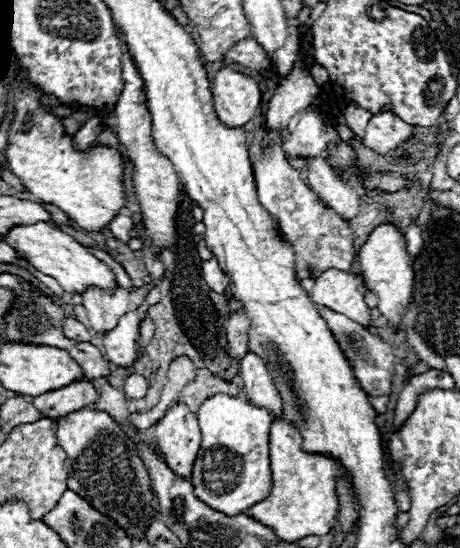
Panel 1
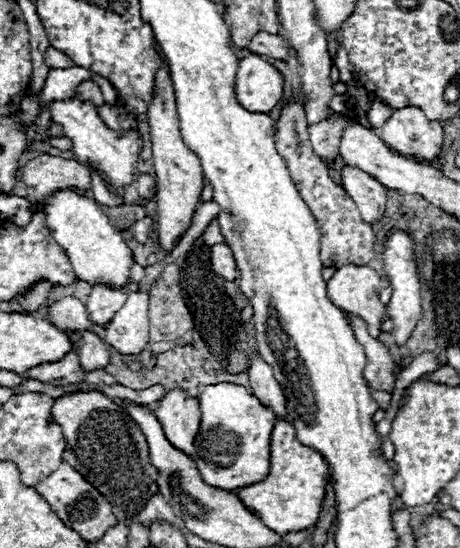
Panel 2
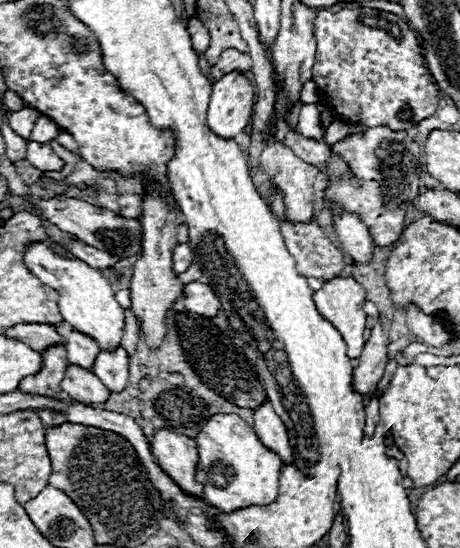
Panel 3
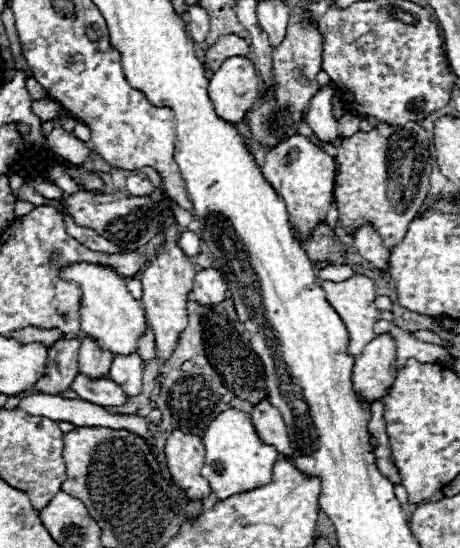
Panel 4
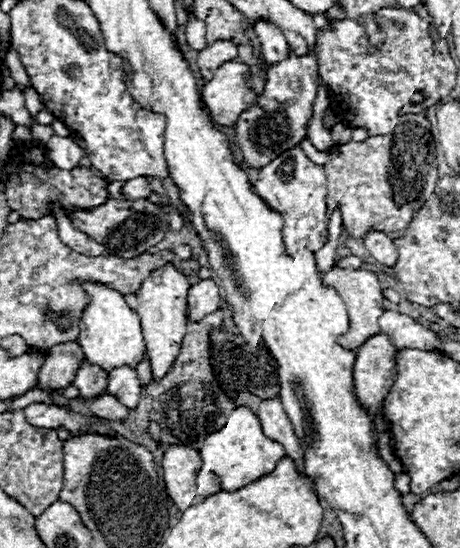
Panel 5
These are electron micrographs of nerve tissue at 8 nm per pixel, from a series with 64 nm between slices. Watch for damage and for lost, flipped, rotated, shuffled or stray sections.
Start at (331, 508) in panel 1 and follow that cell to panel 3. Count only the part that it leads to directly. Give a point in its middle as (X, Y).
(296, 519)

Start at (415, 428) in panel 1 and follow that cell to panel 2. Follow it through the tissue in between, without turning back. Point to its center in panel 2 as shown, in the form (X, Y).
(435, 429)

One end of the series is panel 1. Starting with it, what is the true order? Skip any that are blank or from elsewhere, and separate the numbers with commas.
1, 2, 3, 4, 5

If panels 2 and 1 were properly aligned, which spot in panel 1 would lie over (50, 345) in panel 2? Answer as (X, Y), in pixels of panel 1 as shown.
(58, 364)

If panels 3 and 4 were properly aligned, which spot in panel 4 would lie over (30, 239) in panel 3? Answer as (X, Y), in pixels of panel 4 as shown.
(47, 238)

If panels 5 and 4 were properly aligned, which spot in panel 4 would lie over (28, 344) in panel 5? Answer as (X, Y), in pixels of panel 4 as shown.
(33, 335)

